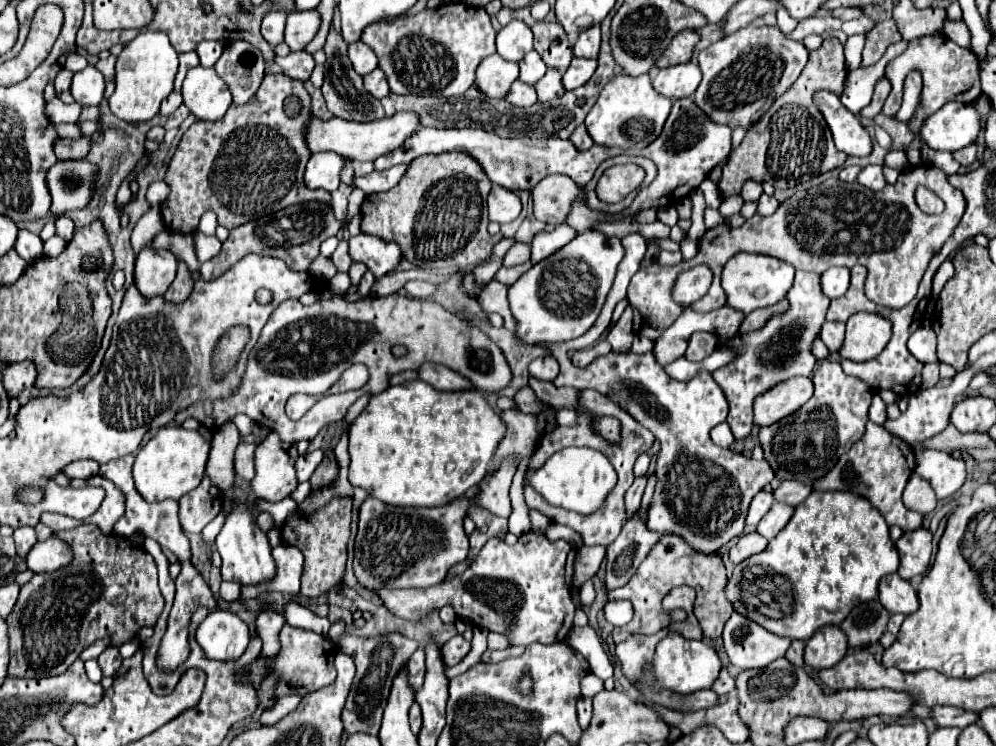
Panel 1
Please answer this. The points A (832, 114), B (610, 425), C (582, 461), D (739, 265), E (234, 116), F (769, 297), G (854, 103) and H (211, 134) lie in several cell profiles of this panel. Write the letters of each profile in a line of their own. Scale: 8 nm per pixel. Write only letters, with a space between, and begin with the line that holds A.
A
B
C
D F
E H
G

